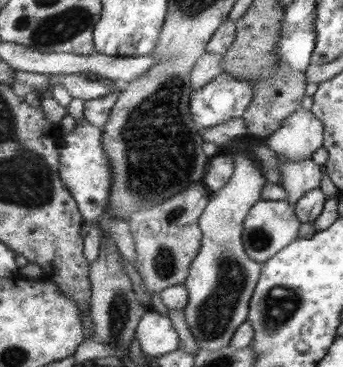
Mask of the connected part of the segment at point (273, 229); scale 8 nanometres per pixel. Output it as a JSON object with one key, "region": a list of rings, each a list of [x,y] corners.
{"region":[[[260,200],[250,209],[244,224],[244,246],[250,259],[264,264],[298,239],[301,221],[295,207],[285,200]]]}

